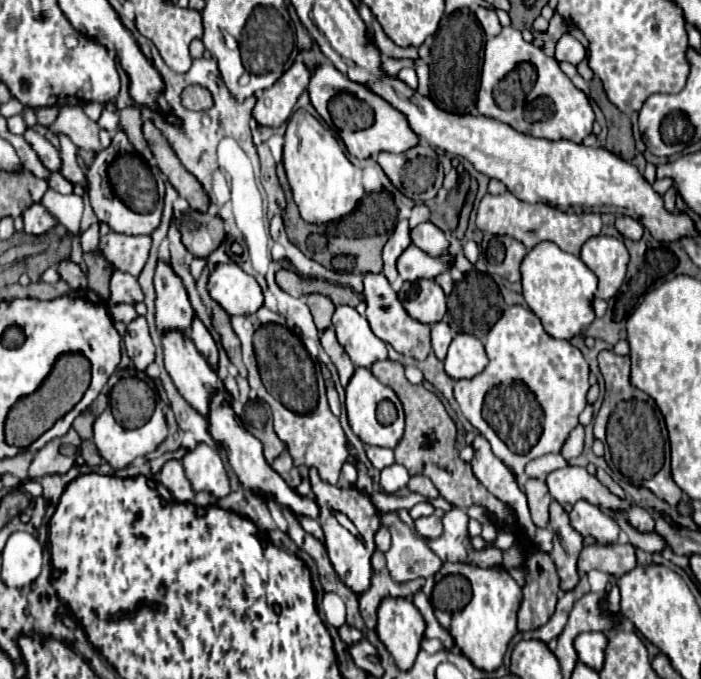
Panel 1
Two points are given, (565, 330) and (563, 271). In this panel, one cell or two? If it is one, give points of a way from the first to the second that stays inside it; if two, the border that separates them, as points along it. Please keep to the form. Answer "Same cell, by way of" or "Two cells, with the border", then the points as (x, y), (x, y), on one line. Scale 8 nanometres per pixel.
Same cell, by way of (565, 326)

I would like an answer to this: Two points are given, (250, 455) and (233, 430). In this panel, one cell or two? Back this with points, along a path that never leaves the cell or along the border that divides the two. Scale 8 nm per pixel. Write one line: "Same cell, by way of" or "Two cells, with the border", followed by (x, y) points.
Same cell, by way of (242, 443)

